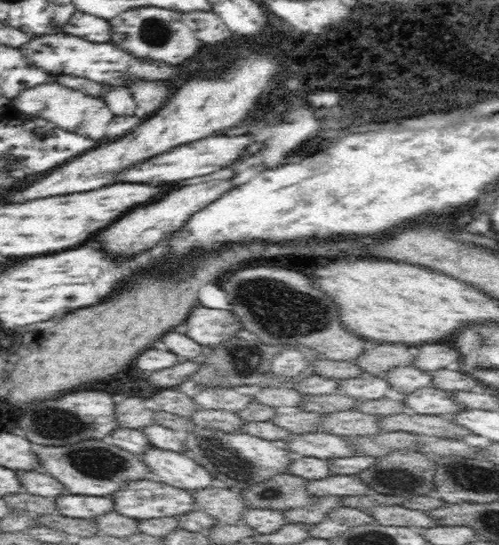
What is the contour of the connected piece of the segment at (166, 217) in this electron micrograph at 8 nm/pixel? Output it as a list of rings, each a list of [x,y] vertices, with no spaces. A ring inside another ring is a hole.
[[[224,178],[224,180],[208,180],[208,182],[200,182],[200,184],[192,184],[192,186],[182,186],[182,188],[170,190],[168,194],[164,194],[164,198],[160,198],[152,206],[142,206],[142,208],[132,210],[130,214],[122,216],[118,222],[108,226],[108,230],[102,230],[102,234],[96,234],[94,240],[100,242],[102,250],[112,252],[112,254],[116,254],[120,258],[138,254],[138,252],[142,252],[142,250],[146,250],[150,246],[156,246],[170,232],[180,230],[182,224],[186,222],[186,218],[190,218],[194,212],[202,210],[210,202],[218,200],[230,188],[232,188],[232,180]]]

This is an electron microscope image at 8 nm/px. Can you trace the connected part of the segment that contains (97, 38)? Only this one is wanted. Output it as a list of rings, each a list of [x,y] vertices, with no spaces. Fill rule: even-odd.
[[[76,10],[69,22],[62,28],[62,32],[74,37],[86,38],[90,42],[110,42],[112,28],[108,20]]]

